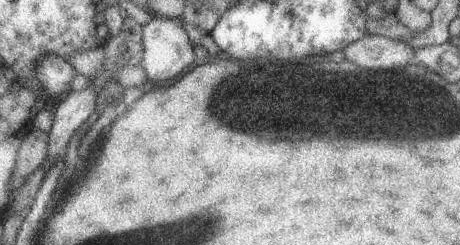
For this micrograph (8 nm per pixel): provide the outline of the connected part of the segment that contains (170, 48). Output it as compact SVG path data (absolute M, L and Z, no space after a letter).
M153 16L153 20L144 28L145 59L141 64L148 73L152 86L156 83L169 83L174 77L188 71L198 55L196 55L195 41L192 41L187 29L184 29L183 19L171 17Z

